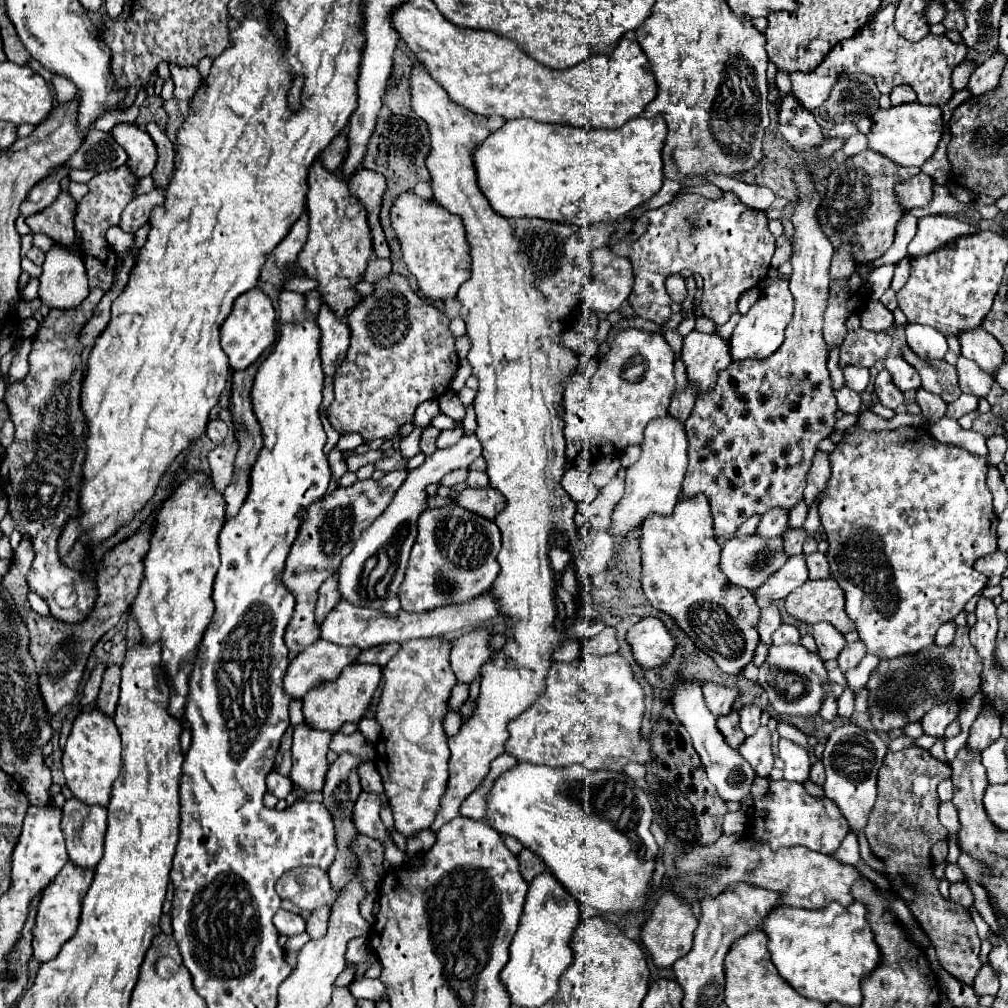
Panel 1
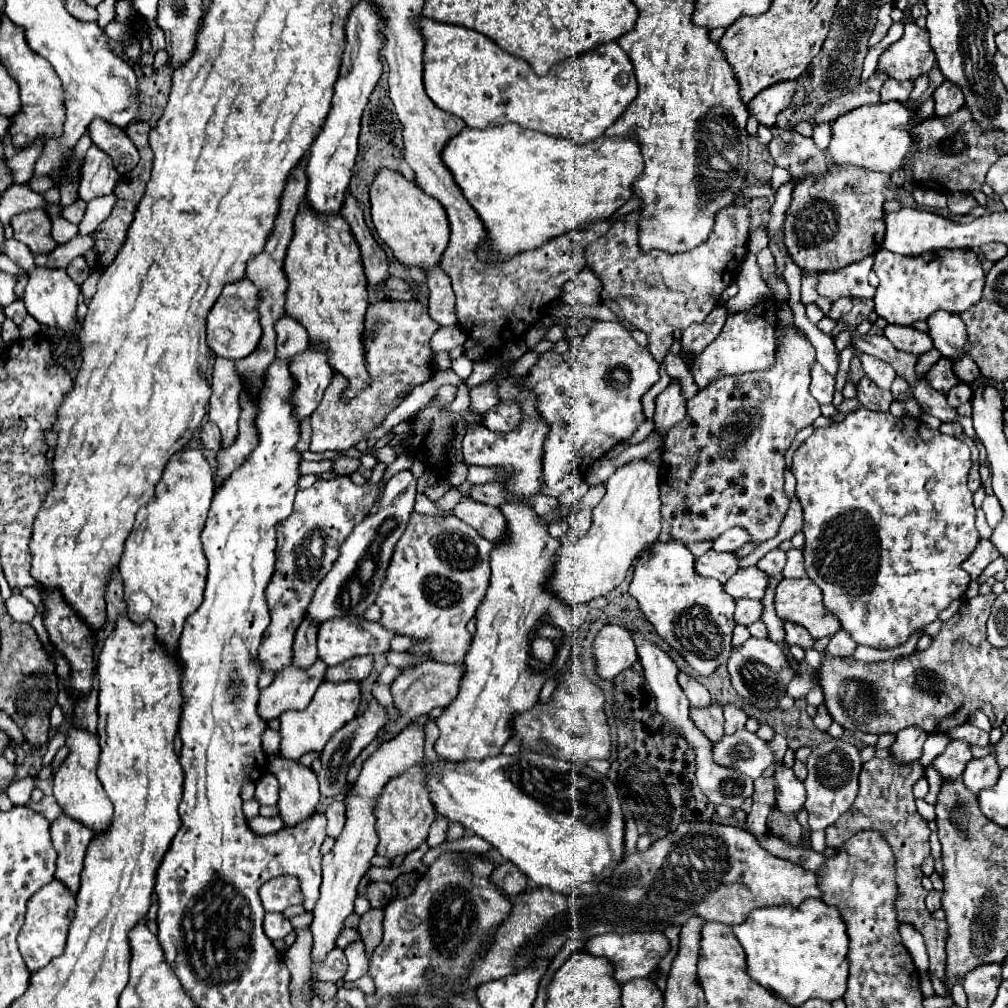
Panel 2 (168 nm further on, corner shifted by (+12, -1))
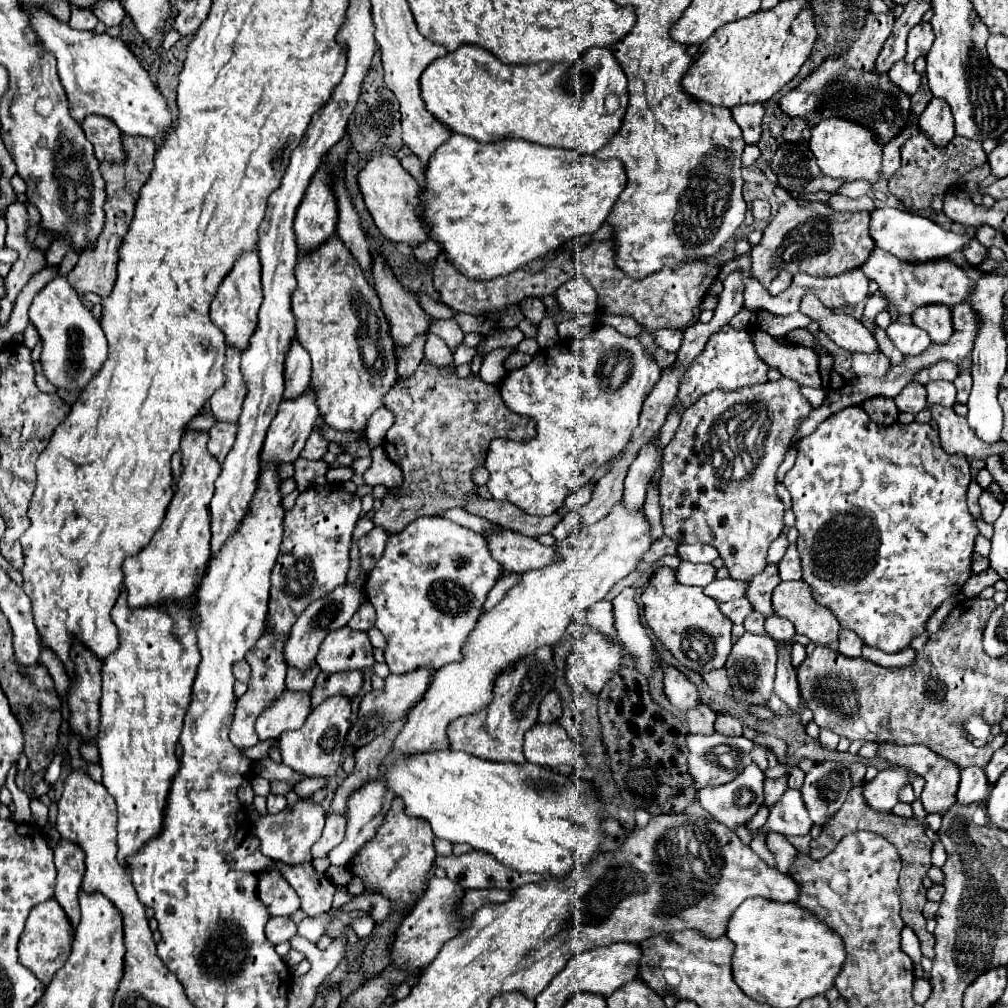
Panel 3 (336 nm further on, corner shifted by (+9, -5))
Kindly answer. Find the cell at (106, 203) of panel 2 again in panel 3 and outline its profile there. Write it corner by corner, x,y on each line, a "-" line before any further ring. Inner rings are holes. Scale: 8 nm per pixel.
52,242
50,250
46,252
46,266
58,266
66,252
68,252
68,246
64,246
64,242

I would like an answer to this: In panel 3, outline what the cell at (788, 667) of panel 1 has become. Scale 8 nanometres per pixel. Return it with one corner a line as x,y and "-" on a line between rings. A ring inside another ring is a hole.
744,632
744,636
734,644
728,660
726,660
726,674
734,692
734,698
740,704
764,704
768,696
772,694
774,686
774,672
776,672
776,642
768,634
750,634

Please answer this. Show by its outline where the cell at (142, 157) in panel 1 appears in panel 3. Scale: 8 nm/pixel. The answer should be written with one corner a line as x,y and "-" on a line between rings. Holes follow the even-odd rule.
90,114
82,122
82,130
92,142
96,158
100,162
120,162
120,158
124,158
122,134
110,118

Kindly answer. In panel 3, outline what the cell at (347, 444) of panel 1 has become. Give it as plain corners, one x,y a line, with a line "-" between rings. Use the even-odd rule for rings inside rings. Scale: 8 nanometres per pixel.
298,458
294,462
294,480
296,480
296,490
304,492
314,484
314,478
324,476
328,472
328,464
324,460
304,460

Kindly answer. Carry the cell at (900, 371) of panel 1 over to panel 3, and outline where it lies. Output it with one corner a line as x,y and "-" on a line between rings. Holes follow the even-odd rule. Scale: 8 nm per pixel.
882,352
872,354
852,354
852,370
856,374
868,374
868,376
884,376
890,366
890,360

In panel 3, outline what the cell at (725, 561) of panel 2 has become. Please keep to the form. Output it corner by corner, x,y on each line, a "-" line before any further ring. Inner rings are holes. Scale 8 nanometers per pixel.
680,562
676,568
676,582
678,584
688,584
688,586
706,586
708,582
714,580
714,568
712,564
690,564
690,562

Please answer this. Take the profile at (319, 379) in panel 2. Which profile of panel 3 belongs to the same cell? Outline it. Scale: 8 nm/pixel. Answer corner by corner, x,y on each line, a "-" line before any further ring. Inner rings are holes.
312,390
308,394
304,394
304,398
296,398
296,402
282,402
276,418
272,420
272,424
268,428
268,434
266,434
262,452
260,452
260,462
262,464
274,464
274,466
280,466
284,462
294,462
300,456
318,416
320,416
320,412
316,410

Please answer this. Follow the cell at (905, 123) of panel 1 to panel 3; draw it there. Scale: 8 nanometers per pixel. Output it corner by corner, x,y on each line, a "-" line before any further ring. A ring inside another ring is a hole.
830,118
818,122
812,128
808,148
814,154
820,170
830,178
844,178
844,180
866,178
868,182
878,180
882,166
882,146
880,142
876,142
876,136
870,130
864,130
854,122
842,118

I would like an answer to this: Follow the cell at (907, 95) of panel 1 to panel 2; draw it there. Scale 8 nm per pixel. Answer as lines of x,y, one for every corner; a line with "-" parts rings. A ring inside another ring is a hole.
885,80
883,88
881,88
881,102
901,102
905,104
909,100
909,94
913,90
911,82
893,82
893,80

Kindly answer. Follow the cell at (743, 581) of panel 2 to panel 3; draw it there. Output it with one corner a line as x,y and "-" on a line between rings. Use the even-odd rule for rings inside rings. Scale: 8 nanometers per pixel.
724,578
724,580
716,580
716,582
710,582
708,586
704,586
704,594
714,598
716,602
728,602
734,598
742,598
746,586
748,586
748,582
736,582
732,578

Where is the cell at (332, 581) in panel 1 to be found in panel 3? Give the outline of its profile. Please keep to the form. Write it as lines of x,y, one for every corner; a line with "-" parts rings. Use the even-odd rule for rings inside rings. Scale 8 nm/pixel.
312,666
312,670
308,670
308,674
300,674
298,670
288,668
286,674
286,690
290,692
310,692
314,686
314,680
318,676
318,666

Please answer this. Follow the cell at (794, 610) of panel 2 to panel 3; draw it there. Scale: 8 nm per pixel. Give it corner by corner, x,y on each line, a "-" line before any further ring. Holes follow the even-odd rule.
780,582
772,592
772,610
774,614
788,618
796,634
810,638
814,644
832,646
838,640
840,624
828,608
820,606
812,598
812,590
798,582

